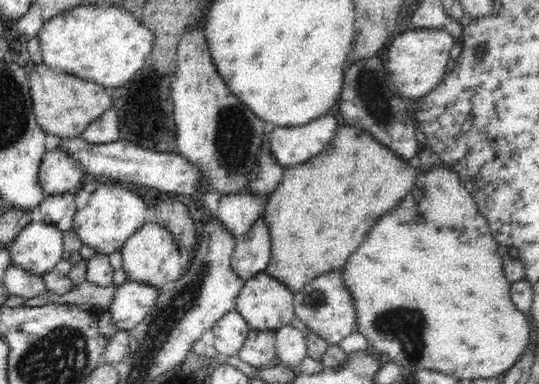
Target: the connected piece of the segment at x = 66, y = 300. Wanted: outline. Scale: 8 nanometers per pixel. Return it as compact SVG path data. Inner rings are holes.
M84 280L78 287L73 287L72 291L68 291L64 295L58 295L48 291L46 295L31 298L24 302L25 307L42 307L48 304L70 304L70 306L82 307L100 307L104 311L110 309L117 286L113 283L108 287L98 287L89 281Z

